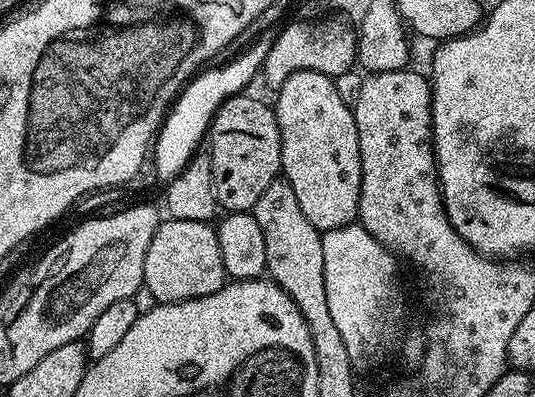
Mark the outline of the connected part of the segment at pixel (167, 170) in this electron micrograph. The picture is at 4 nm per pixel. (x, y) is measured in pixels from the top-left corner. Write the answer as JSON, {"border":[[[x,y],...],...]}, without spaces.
{"border":[[[268,28],[258,35],[252,46],[242,51],[239,56],[230,60],[220,68],[206,68],[198,72],[180,90],[180,94],[172,102],[171,108],[164,117],[151,151],[151,163],[154,176],[160,182],[172,181],[191,161],[200,148],[199,143],[206,138],[212,119],[220,106],[230,97],[238,96],[253,79],[260,74],[269,53],[269,48],[276,39],[278,30]]]}

